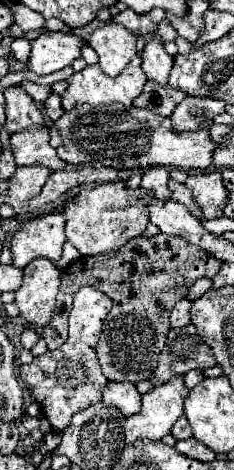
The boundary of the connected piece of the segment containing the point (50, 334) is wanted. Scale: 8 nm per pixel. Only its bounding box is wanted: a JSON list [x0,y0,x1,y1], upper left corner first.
[42,233,206,385]

